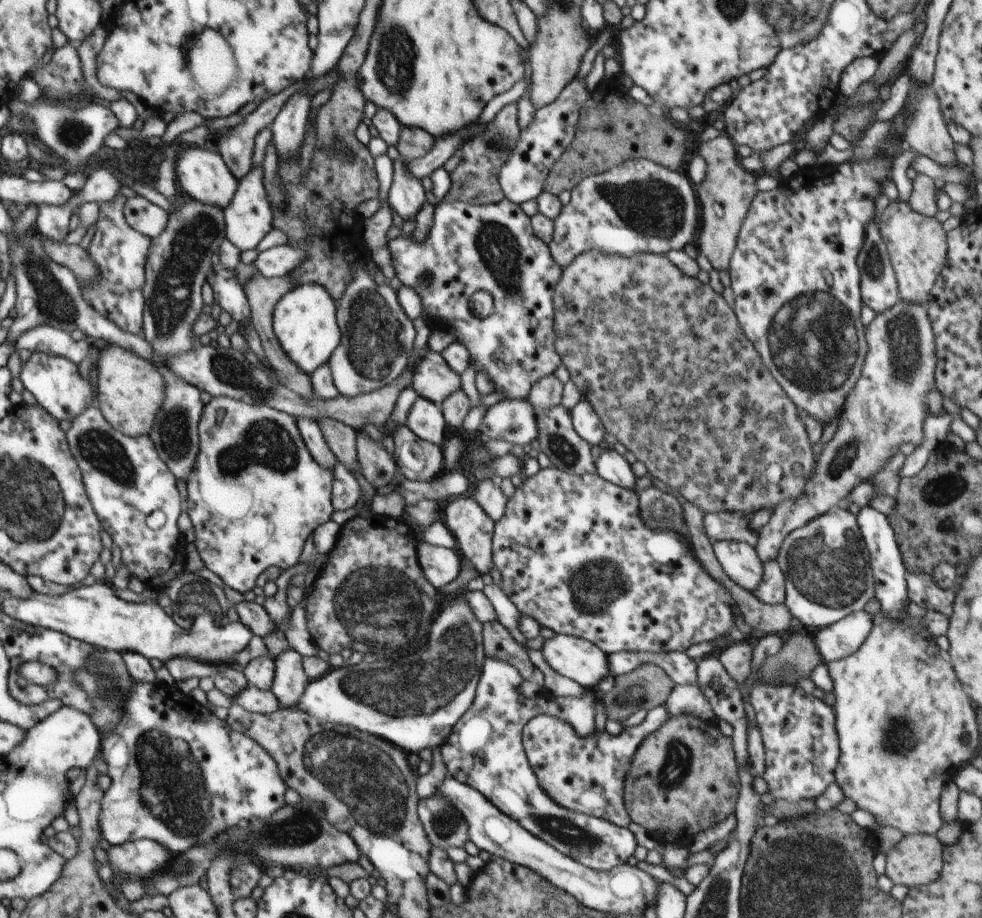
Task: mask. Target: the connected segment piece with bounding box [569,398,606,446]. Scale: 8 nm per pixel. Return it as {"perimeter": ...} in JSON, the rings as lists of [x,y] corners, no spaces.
{"perimeter":[[[582,398],[569,412],[576,432],[591,445],[604,445],[604,425],[593,406]]]}

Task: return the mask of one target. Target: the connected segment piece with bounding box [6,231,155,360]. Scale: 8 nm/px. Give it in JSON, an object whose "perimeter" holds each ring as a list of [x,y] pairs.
{"perimeter":[[[13,231],[7,235],[9,240],[9,255],[12,259],[10,273],[16,278],[16,318],[10,327],[9,336],[6,341],[14,344],[25,330],[40,326],[50,325],[61,328],[71,333],[73,330],[80,330],[85,336],[102,338],[109,344],[118,345],[132,352],[138,353],[145,359],[153,359],[155,351],[151,344],[140,335],[135,335],[121,329],[111,320],[104,318],[95,308],[84,300],[81,293],[80,281],[77,276],[64,265],[59,265],[53,258],[50,258],[41,243],[38,232],[29,236],[27,232],[22,237],[16,237]]]}

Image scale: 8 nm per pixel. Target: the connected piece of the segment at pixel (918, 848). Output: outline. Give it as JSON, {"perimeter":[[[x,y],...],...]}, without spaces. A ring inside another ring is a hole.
{"perimeter":[[[906,835],[886,853],[885,874],[894,885],[922,886],[934,882],[943,869],[943,844],[936,835]]]}

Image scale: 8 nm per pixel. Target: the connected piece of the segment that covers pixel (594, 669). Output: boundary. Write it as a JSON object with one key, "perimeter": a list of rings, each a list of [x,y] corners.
{"perimeter":[[[556,634],[541,650],[558,674],[571,678],[585,689],[596,691],[602,678],[611,675],[608,655],[589,640]]]}

